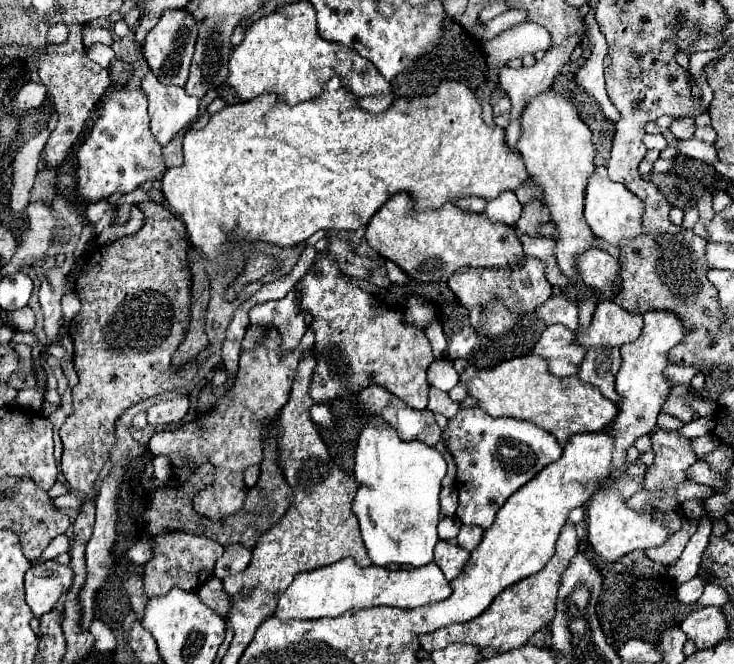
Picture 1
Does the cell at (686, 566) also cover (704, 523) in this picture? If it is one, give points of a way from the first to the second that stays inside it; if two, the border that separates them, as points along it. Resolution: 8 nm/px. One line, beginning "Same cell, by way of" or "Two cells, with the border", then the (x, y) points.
Same cell, by way of (700, 545)

